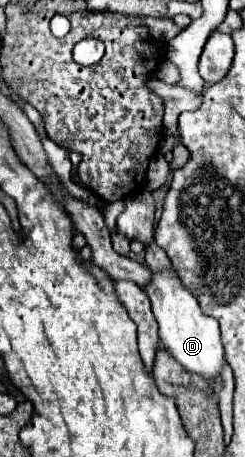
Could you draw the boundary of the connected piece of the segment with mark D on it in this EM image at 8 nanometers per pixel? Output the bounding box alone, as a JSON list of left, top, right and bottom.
[145,269,225,389]

